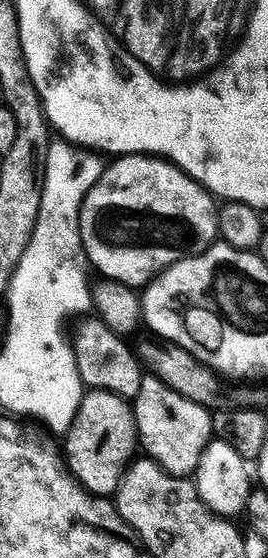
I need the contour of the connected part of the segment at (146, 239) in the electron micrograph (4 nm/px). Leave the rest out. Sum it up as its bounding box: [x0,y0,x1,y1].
[80,154,219,288]

